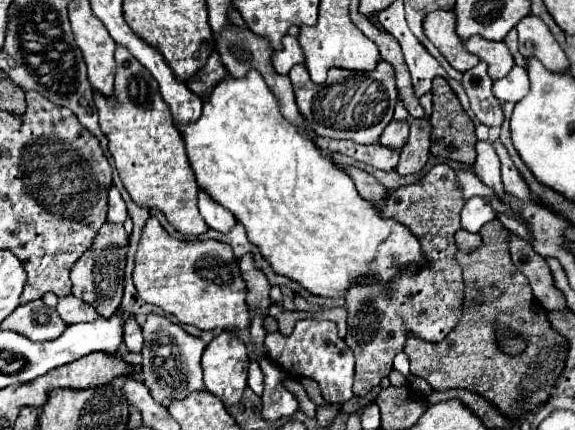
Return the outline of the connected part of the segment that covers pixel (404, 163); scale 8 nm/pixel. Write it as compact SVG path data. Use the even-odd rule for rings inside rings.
M413 119L411 129L409 129L409 139L405 143L405 149L401 149L397 173L409 175L423 169L429 157L429 143L431 143L429 119Z

